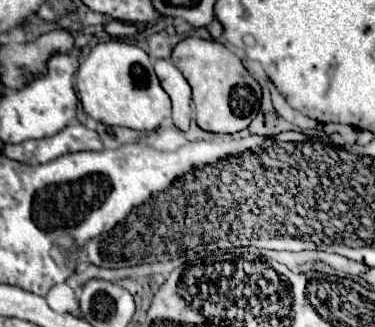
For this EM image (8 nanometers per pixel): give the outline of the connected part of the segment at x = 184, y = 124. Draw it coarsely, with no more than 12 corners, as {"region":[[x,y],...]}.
{"region":[[167,59],[155,61],[161,87],[173,101],[173,123],[189,131],[191,87]]}

